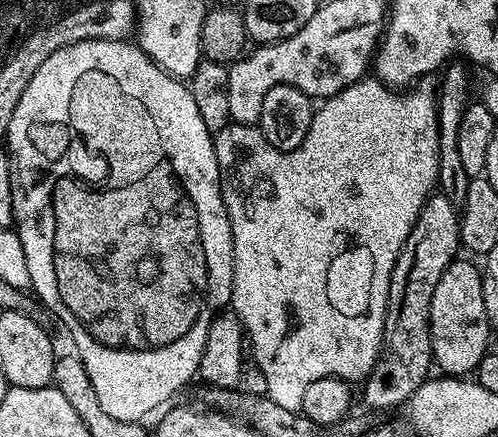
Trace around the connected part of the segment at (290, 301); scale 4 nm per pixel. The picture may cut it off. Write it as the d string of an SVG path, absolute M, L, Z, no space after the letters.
M364 77L353 85L341 89L341 93L331 95L318 104L312 114L309 133L305 141L292 151L279 151L259 130L249 123L227 124L213 135L217 165L219 166L219 186L223 189L223 203L227 207L227 216L231 222L233 237L233 281L231 282L230 310L234 311L243 325L249 340L249 351L255 354L255 363L263 374L265 394L281 409L302 412L305 401L305 389L318 379L345 379L348 381L366 380L375 368L379 350L383 344L383 326L385 325L385 305L389 297L389 281L393 265L405 245L405 237L413 229L425 201L436 190L438 181L438 105L437 87L431 81L419 81L410 89L395 89L374 77Z

